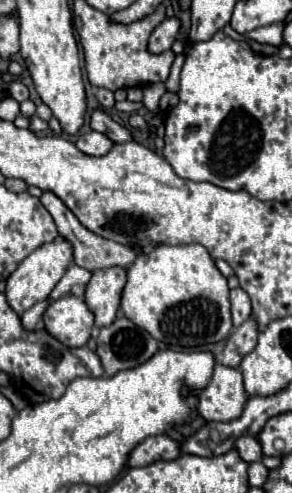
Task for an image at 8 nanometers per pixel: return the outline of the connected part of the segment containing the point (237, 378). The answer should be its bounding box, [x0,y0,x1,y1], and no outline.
[181,364,247,422]

